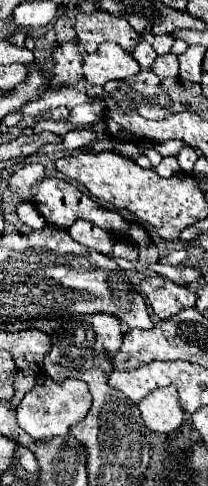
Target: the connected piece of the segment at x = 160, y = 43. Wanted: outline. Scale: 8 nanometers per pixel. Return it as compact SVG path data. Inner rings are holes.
M159 35L153 39L153 49L161 55L161 53L171 53L175 37L173 35Z

